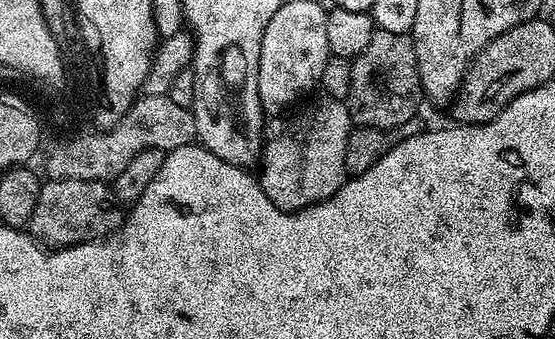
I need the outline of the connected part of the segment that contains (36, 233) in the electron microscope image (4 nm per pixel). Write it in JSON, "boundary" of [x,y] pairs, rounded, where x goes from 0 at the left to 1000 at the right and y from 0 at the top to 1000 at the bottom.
{"boundary":[[[85,528],[72,560],[72,584],[65,584],[65,619],[58,619],[52,693],[92,737],[153,720],[189,655],[196,590],[202,590],[200,558],[182,531]]]}

